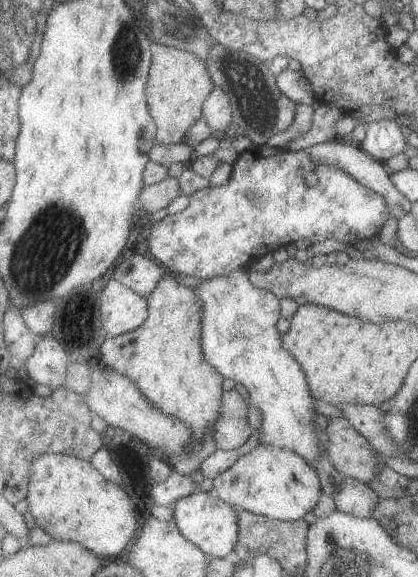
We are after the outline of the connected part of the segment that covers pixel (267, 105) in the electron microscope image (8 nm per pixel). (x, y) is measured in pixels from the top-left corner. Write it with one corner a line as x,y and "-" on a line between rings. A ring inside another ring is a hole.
214,42
213,55
208,62
216,87
229,91
233,101
234,122
241,133
251,137
257,146
266,146
275,135
284,133
295,125
299,104
289,99
271,71
271,63
249,56
245,51
235,51

